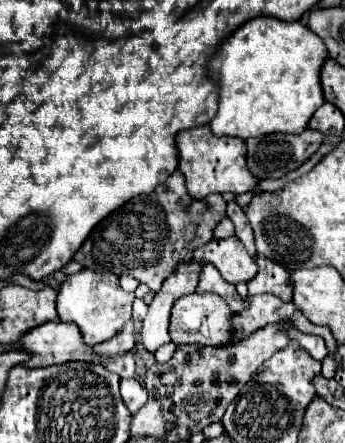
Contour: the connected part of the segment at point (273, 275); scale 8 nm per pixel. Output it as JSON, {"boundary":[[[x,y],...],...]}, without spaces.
{"boundary":[[[256,256],[256,264],[258,264],[258,274],[248,282],[248,290],[250,294],[264,294],[264,292],[270,292],[278,298],[282,298],[284,302],[290,302],[292,300],[292,278],[290,278],[290,272],[276,264],[274,260],[268,260],[264,256]]]}

